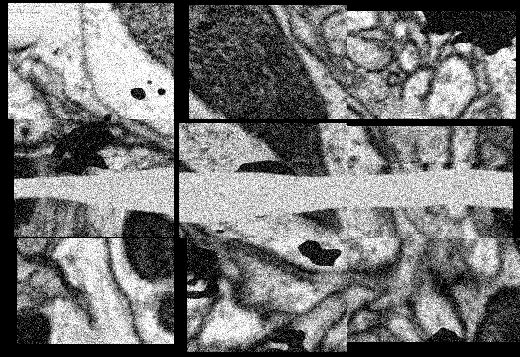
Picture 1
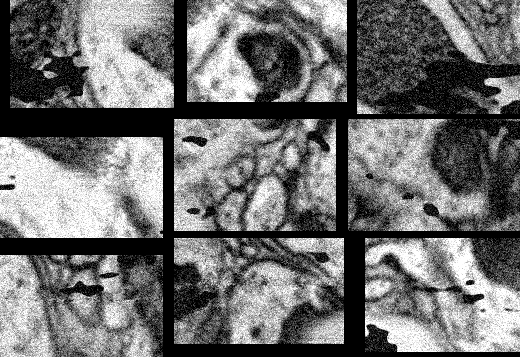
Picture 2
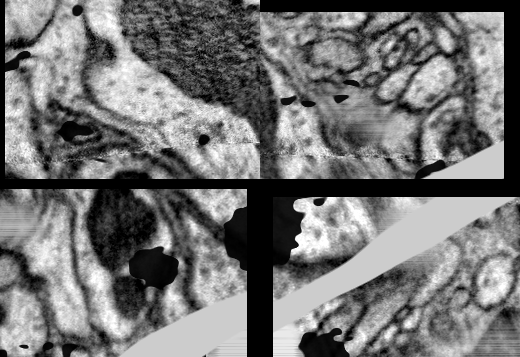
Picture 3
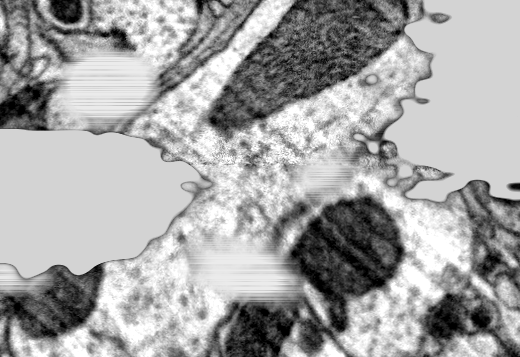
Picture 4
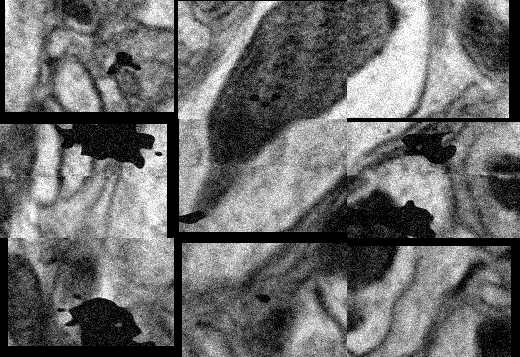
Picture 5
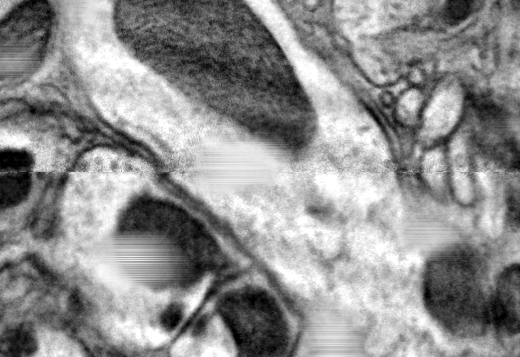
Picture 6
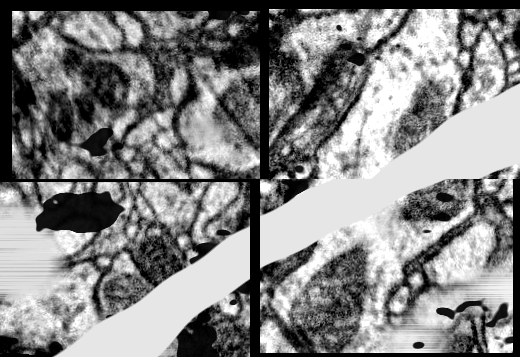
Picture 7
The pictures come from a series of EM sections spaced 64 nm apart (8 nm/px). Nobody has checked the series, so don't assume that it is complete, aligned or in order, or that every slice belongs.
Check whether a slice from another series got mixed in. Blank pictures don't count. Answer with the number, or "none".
7

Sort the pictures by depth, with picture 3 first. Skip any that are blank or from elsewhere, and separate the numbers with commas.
3, 1, 5, 2, 6, 4

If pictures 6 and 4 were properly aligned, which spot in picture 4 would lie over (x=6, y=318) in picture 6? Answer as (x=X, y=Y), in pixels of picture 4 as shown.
(x=519, y=322)

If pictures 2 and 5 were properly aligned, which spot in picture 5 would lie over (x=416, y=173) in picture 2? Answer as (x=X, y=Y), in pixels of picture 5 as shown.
(x=116, y=296)

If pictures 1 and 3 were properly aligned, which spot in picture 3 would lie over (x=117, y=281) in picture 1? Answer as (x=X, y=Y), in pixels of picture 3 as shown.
(x=78, y=272)

